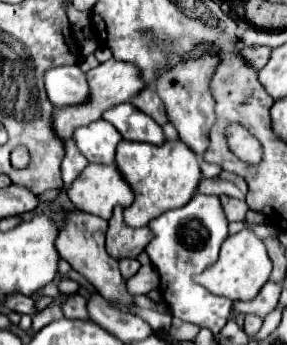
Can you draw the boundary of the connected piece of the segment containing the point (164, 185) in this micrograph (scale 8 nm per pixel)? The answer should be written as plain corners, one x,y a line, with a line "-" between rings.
120,141
116,149
116,167
134,191
134,203
124,209
124,221
134,229
148,225
154,217
168,209
186,205
202,179
196,153
192,153
192,149
182,141
166,141
166,145
160,147

